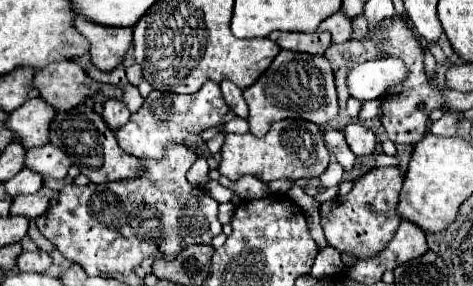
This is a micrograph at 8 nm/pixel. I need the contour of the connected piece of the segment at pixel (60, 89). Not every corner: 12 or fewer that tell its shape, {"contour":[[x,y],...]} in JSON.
{"contour":[[72,60],[38,70],[34,84],[56,110],[78,108],[100,92]]}

